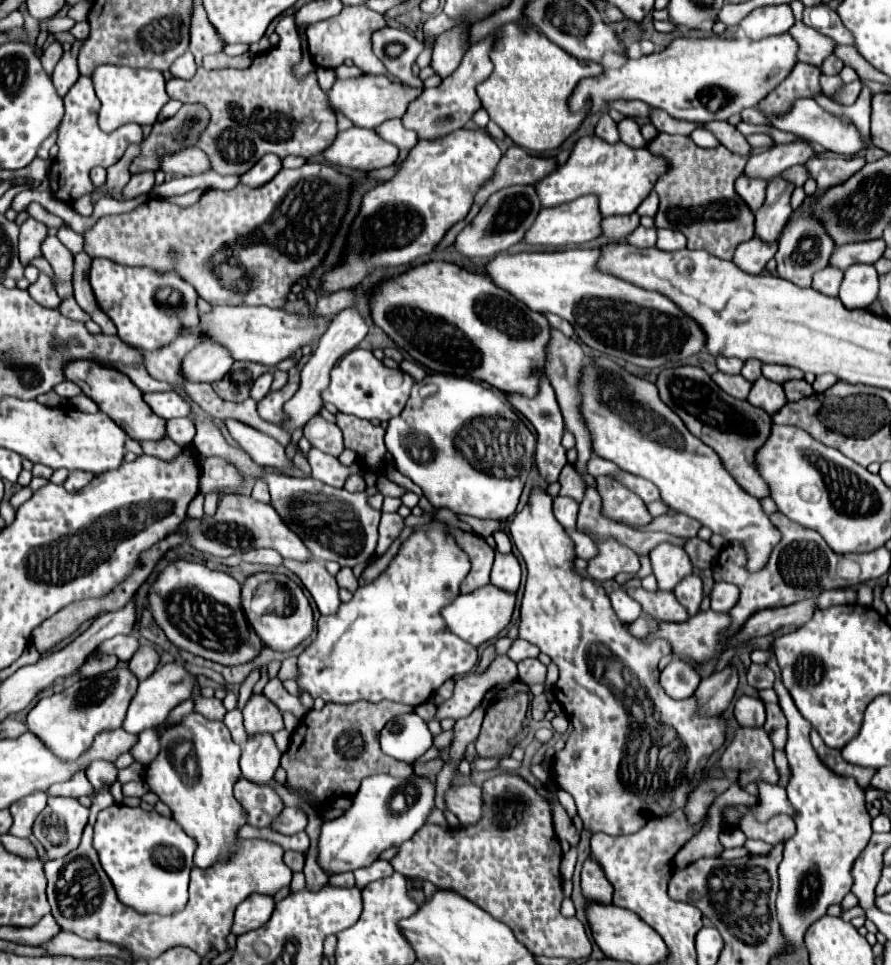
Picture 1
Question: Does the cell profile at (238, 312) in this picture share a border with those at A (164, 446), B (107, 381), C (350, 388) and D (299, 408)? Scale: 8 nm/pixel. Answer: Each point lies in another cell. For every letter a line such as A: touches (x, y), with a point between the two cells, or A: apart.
A: apart
B: apart
C: apart
D: touches (321, 335)

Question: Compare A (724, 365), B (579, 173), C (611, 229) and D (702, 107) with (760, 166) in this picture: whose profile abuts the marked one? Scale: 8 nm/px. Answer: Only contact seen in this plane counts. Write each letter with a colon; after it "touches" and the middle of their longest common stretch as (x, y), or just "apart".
A: apart
B: apart
C: apart
D: apart

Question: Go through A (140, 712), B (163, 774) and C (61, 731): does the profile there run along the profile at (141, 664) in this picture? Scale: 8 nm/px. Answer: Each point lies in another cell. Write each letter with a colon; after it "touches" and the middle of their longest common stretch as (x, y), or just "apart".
A: touches (150, 675)
B: apart
C: touches (132, 672)

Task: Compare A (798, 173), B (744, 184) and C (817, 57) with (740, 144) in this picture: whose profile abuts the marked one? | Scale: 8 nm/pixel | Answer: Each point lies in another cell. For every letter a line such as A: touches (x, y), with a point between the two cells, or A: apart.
A: apart
B: apart
C: apart

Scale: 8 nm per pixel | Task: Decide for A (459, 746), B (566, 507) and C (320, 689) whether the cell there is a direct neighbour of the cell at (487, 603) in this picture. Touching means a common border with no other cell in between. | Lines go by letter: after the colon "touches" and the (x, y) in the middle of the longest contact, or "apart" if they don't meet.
A: apart
B: apart
C: touches (450, 629)

